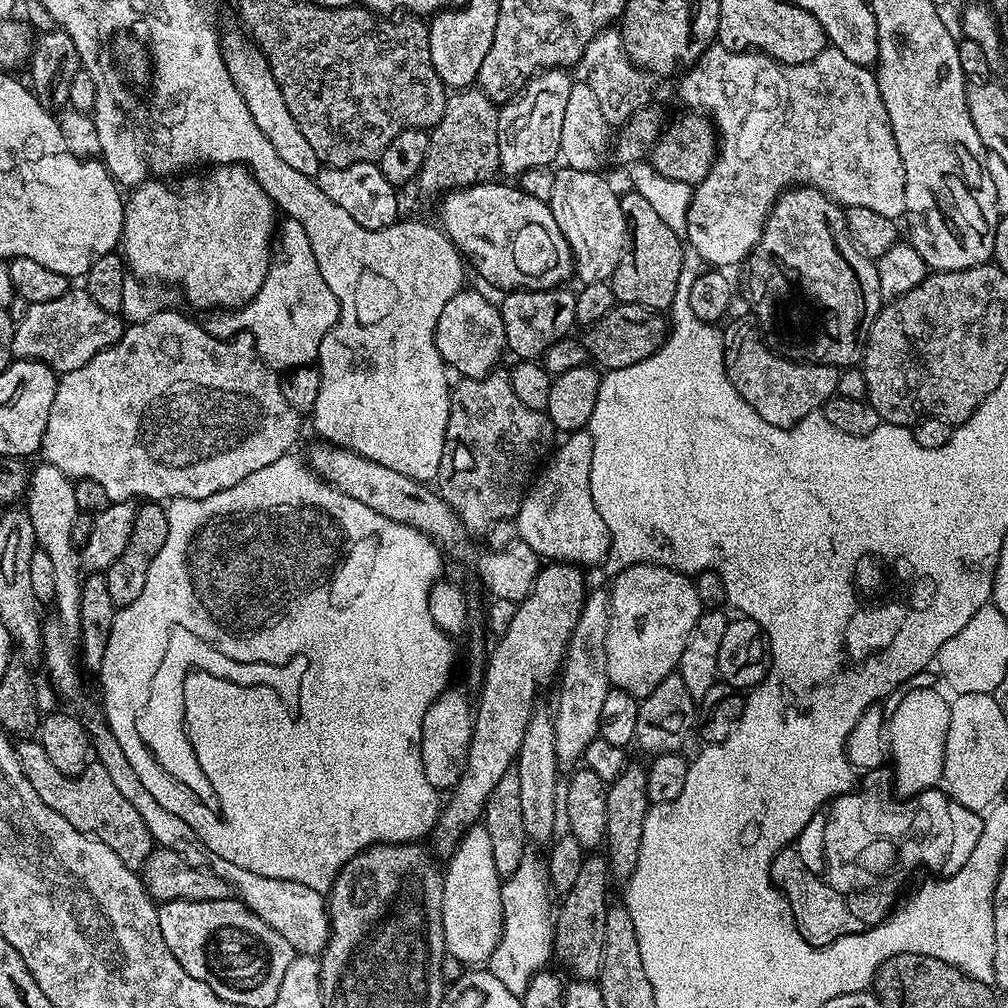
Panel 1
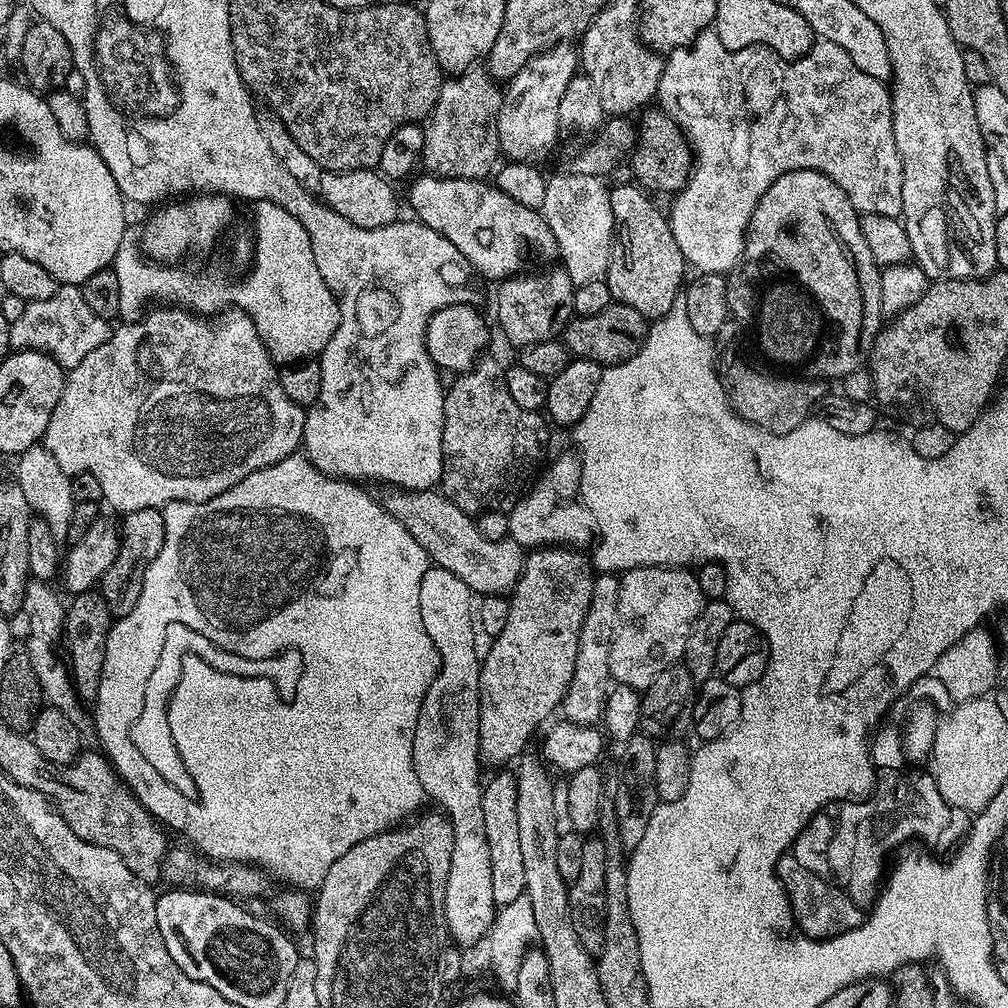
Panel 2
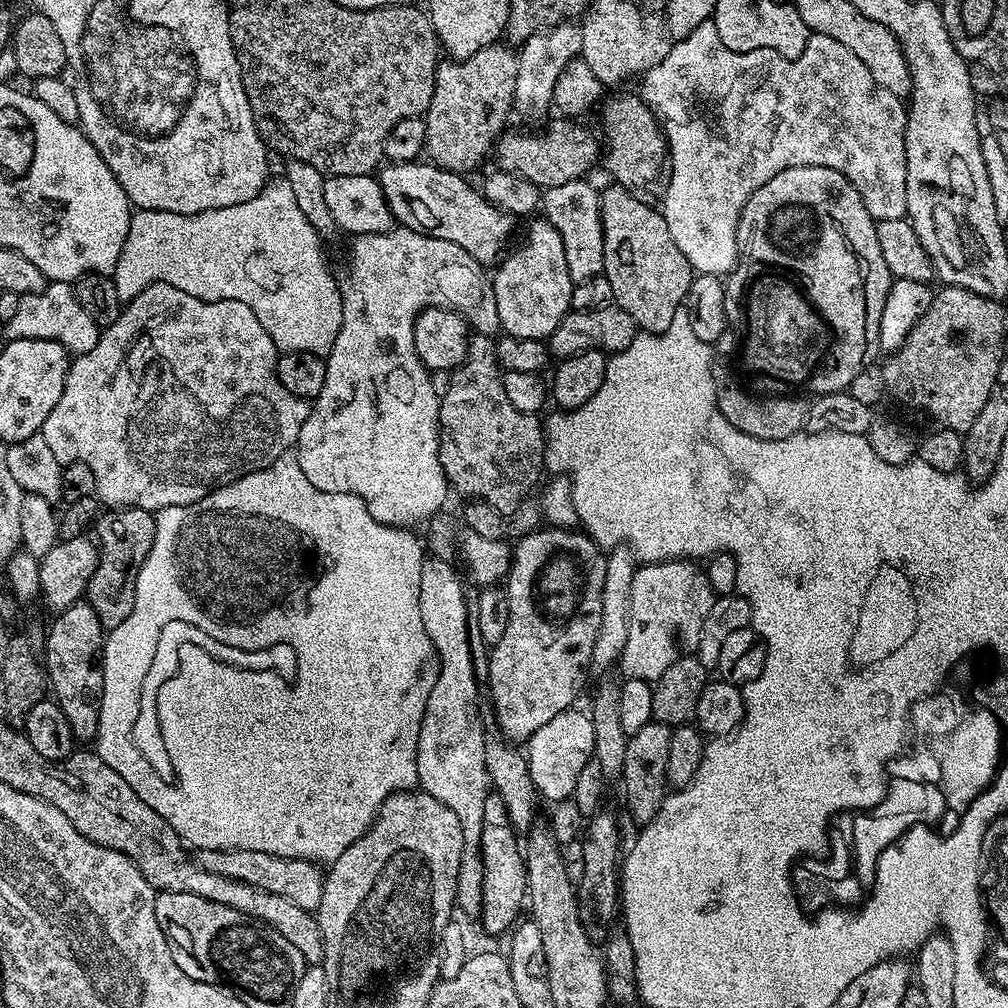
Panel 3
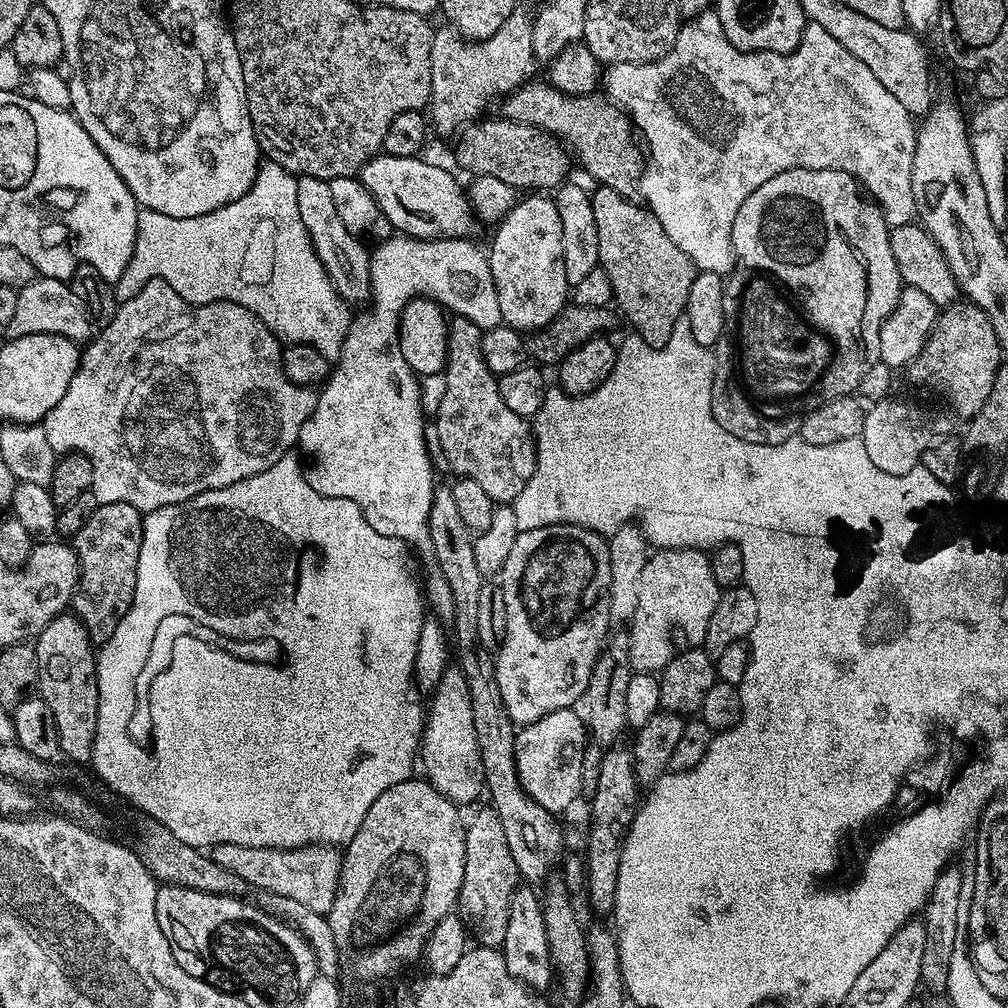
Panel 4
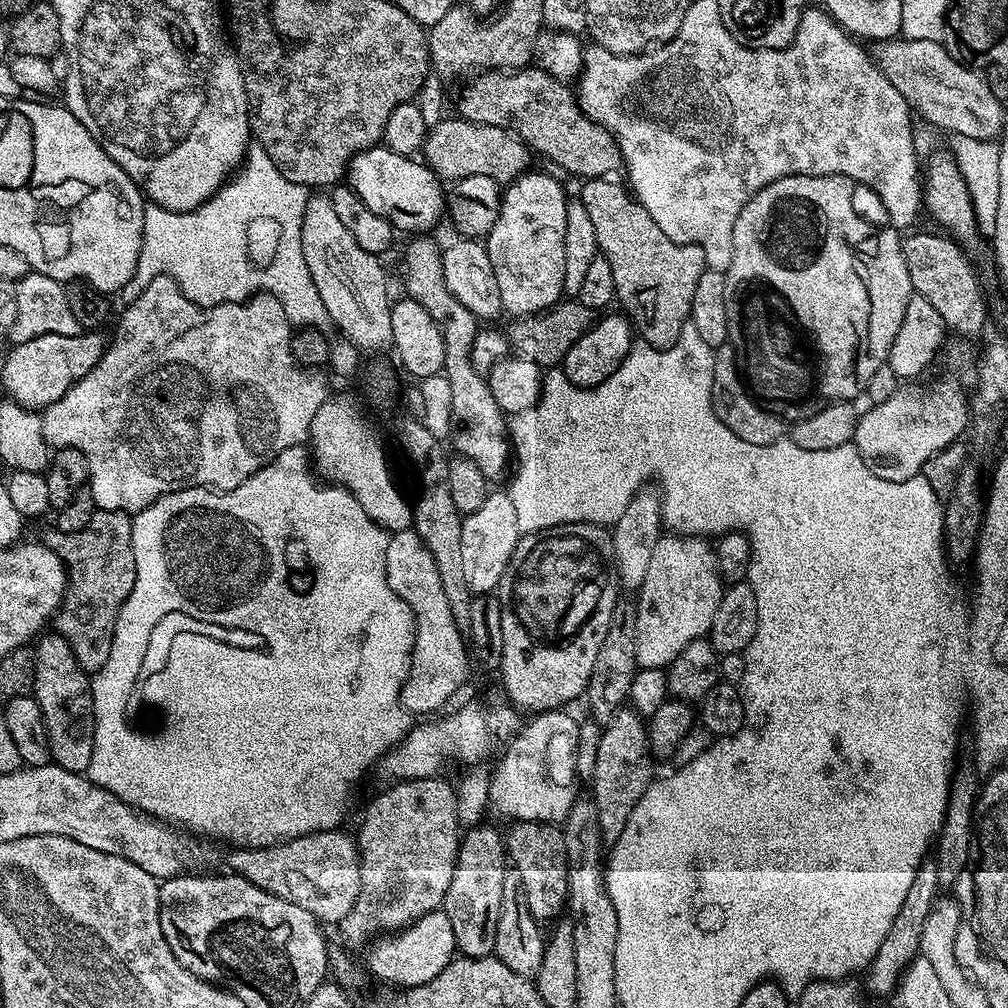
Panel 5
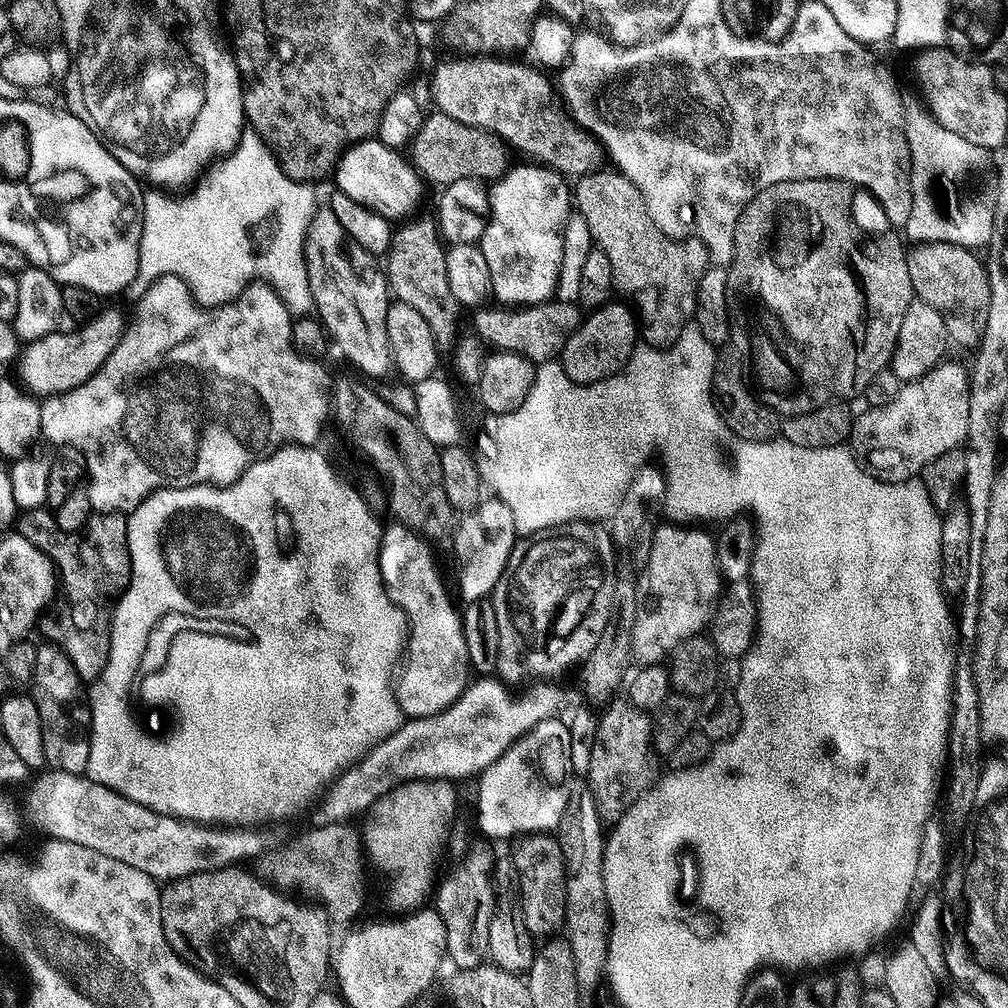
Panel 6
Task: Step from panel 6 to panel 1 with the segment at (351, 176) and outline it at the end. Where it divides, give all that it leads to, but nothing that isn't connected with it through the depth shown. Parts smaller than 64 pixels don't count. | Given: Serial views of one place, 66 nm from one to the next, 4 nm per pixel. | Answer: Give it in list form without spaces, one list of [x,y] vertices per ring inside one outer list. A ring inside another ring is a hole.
[[[489,182],[487,184],[471,184],[469,188],[458,188],[451,191],[443,197],[444,202],[440,206],[440,220],[438,219],[439,227],[452,240],[452,245],[460,252],[465,261],[469,265],[476,267],[476,272],[488,284],[493,284],[496,288],[504,288],[503,290],[546,290],[547,288],[558,288],[567,285],[574,276],[574,265],[572,262],[572,251],[566,242],[566,238],[562,234],[562,230],[558,230],[558,222],[554,222],[554,214],[550,210],[547,200],[539,200],[530,194],[526,194],[519,186],[512,182],[510,184],[496,184],[497,182]]]

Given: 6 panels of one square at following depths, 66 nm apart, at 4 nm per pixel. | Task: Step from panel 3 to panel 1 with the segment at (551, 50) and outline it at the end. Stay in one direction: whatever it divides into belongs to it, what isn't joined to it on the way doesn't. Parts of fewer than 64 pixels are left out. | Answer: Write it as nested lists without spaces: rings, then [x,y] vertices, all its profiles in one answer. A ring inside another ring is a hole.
[[[545,69],[529,79],[519,95],[499,107],[498,154],[503,175],[516,178],[528,169],[550,166],[559,159],[563,115],[574,83],[568,75],[567,69]]]

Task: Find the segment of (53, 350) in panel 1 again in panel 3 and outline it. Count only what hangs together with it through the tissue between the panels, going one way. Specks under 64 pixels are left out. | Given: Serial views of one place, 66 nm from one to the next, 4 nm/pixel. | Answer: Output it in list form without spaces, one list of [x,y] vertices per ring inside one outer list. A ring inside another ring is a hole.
[[[50,282],[42,291],[22,296],[14,318],[7,320],[3,328],[8,340],[22,338],[53,340],[76,356],[94,350],[102,331],[94,322],[94,318],[90,318],[90,314],[82,310],[82,302],[78,302],[76,289],[68,282]]]

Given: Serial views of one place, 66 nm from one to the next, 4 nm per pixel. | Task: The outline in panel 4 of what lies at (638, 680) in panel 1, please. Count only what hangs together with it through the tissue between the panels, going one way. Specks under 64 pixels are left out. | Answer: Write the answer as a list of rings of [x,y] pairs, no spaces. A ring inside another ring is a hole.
[[[662,548],[649,555],[638,582],[638,610],[628,632],[628,657],[638,672],[659,674],[678,655],[699,648],[722,589],[714,582],[710,556],[699,548]]]

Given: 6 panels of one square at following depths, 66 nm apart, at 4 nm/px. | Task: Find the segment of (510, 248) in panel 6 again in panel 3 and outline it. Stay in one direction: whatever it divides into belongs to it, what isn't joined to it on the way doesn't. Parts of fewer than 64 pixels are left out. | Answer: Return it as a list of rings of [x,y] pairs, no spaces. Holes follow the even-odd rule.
[[[536,219],[525,230],[524,241],[516,249],[513,247],[495,265],[491,273],[491,297],[494,320],[497,325],[504,327],[503,335],[547,341],[554,334],[554,330],[558,330],[558,322],[562,322],[564,315],[572,308],[574,281],[570,278],[570,270],[566,270],[562,234],[554,230],[550,221]]]

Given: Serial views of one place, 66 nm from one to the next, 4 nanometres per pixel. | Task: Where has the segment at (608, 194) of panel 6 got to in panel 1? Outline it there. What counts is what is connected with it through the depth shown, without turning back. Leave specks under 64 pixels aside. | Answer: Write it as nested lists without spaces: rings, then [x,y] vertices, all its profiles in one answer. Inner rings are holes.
[[[633,190],[625,191],[621,195],[620,205],[630,229],[630,239],[618,262],[618,270],[614,270],[610,281],[616,299],[622,304],[637,304],[653,310],[671,309],[686,251],[681,233],[662,222],[642,194]]]

